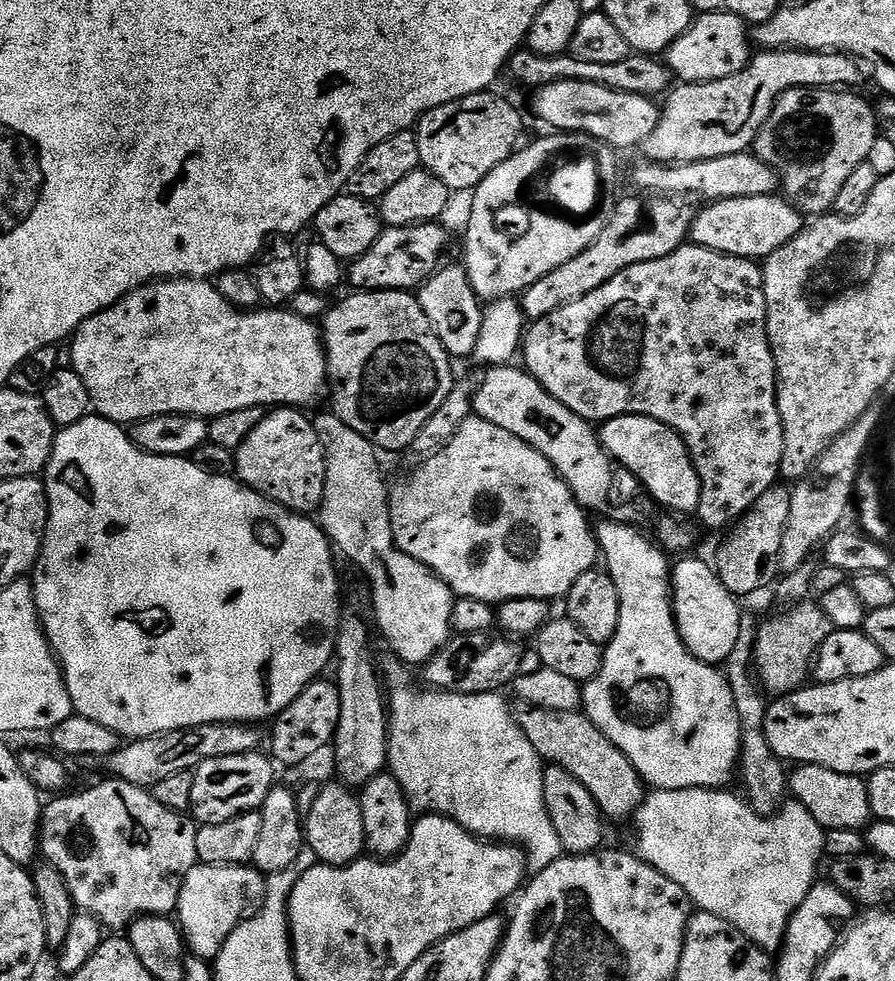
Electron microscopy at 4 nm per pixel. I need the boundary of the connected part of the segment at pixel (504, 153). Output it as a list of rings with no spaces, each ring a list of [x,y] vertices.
[[[492,90],[475,92],[461,100],[443,104],[420,117],[414,125],[420,168],[434,174],[434,178],[438,182],[442,182],[448,187],[449,193],[471,193],[482,182],[482,178],[486,178],[486,174],[490,174],[490,170],[494,170],[494,166],[506,162],[506,158],[510,158],[517,151],[516,143],[520,140],[524,120],[520,117],[519,110],[510,101],[503,100],[494,93],[495,91]]]

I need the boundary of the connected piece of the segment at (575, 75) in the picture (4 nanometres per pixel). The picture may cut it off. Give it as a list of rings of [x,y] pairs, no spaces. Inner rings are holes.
[[[517,50],[512,53],[511,60],[506,65],[507,75],[512,75],[520,84],[525,84],[529,90],[535,90],[553,84],[559,80],[577,80],[590,82],[594,86],[609,88],[615,92],[633,92],[639,96],[660,98],[673,87],[674,77],[665,63],[660,64],[652,54],[630,54],[622,62],[582,62],[571,54],[562,56],[539,56],[527,50]]]

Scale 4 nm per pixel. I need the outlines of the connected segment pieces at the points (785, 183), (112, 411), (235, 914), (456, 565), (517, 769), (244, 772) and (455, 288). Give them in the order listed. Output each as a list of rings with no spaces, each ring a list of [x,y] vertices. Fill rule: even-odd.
[[[791,88],[776,100],[771,114],[758,130],[754,155],[778,173],[783,199],[805,217],[819,218],[835,209],[842,182],[846,182],[846,178],[854,174],[854,166],[865,164],[870,149],[878,138],[877,109],[873,105],[871,108],[862,97],[856,95],[860,94],[835,88]]]
[[[169,278],[167,280],[158,280],[150,284],[144,284],[141,288],[135,288],[134,291],[129,292],[126,296],[123,296],[117,304],[110,306],[105,312],[94,314],[87,322],[85,322],[85,324],[80,325],[80,327],[76,329],[74,335],[71,337],[70,345],[71,344],[72,361],[70,361],[70,367],[72,371],[78,374],[78,378],[82,378],[82,382],[86,382],[86,390],[90,390],[90,398],[92,399],[93,409],[95,409],[99,415],[103,416],[105,420],[113,420],[115,424],[121,426],[131,426],[141,420],[149,420],[155,416],[202,416],[205,418],[211,418],[214,416],[221,416],[222,414],[230,414],[230,410],[246,410],[247,408],[263,408],[268,410],[273,406],[287,406],[297,410],[304,410],[307,409],[307,404],[314,403],[320,395],[325,395],[326,392],[326,381],[328,378],[328,357],[324,354],[324,342],[322,339],[321,329],[317,327],[313,321],[302,318],[296,312],[285,310],[280,306],[264,306],[259,310],[241,310],[235,308],[230,302],[226,302],[226,298],[222,298],[222,294],[218,294],[215,283],[209,282],[208,280]]]
[[[197,864],[193,867],[183,882],[176,911],[189,951],[209,962],[217,958],[237,926],[263,911],[267,885],[265,875],[249,865]]]
[[[475,414],[469,416],[466,422],[454,434],[454,438],[438,454],[434,454],[423,464],[413,467],[413,472],[401,482],[397,488],[393,487],[390,492],[390,507],[392,509],[392,533],[396,544],[410,558],[422,562],[432,571],[435,576],[440,576],[452,587],[457,597],[469,596],[475,600],[484,600],[493,606],[499,605],[506,600],[517,600],[518,598],[534,598],[535,600],[546,600],[556,602],[556,599],[567,597],[568,591],[582,578],[582,574],[593,571],[598,564],[598,545],[594,535],[593,525],[588,525],[585,509],[580,507],[568,483],[554,470],[554,466],[534,446],[522,442],[522,438],[514,438],[510,430],[502,430],[502,426],[494,426],[494,422],[486,422]]]
[[[396,688],[390,692],[390,715],[388,717],[388,768],[391,775],[400,781],[405,798],[409,805],[420,814],[439,814],[448,819],[458,822],[462,827],[471,832],[474,836],[479,836],[489,842],[507,842],[513,846],[522,846],[522,851],[526,857],[526,864],[533,873],[546,870],[548,866],[560,859],[562,849],[560,839],[546,814],[544,805],[544,795],[542,794],[542,778],[544,768],[539,756],[530,753],[530,738],[526,738],[524,729],[520,726],[519,719],[512,720],[512,712],[508,709],[508,704],[503,700],[500,692],[479,692],[478,694],[458,694],[457,692],[442,692],[439,690],[423,690],[416,693],[412,688]]]
[[[257,750],[250,754],[234,754],[234,758],[214,758],[196,767],[194,790],[190,793],[190,816],[197,825],[221,824],[243,812],[254,812],[264,807],[277,780],[276,772],[272,769],[273,761],[262,753]]]
[[[463,263],[446,264],[420,285],[418,299],[430,322],[432,333],[442,342],[448,355],[453,358],[459,356],[468,358],[473,355],[478,343],[484,308],[482,302],[477,299],[472,284],[468,281],[468,270]]]

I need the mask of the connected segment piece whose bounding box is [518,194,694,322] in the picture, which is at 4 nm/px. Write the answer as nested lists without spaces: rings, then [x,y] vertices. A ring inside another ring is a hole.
[[[636,194],[631,195],[615,205],[605,229],[588,249],[582,250],[565,265],[551,270],[550,274],[538,278],[538,282],[522,293],[518,301],[525,321],[535,322],[546,318],[554,310],[598,290],[598,286],[614,278],[614,274],[622,274],[622,270],[635,264],[666,258],[689,239],[694,212],[684,205],[687,203],[676,198],[641,198]]]

